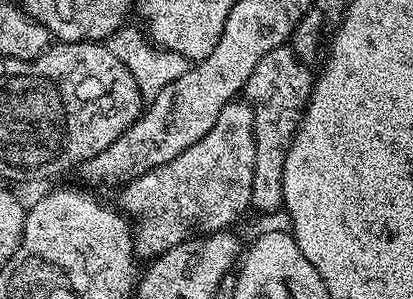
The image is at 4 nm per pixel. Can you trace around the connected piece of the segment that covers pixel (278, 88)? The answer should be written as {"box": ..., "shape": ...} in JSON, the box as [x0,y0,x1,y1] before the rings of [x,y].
{"box":[243,47,314,211],"shape":[[[281,47],[262,55],[258,59],[258,67],[250,75],[247,85],[244,86],[243,96],[254,111],[254,187],[252,188],[252,205],[260,211],[277,210],[284,203],[283,175],[284,164],[288,155],[288,148],[292,146],[292,140],[296,129],[304,120],[304,109],[308,106],[308,100],[312,97],[314,73],[309,66],[301,62],[300,58],[292,52],[291,48]]]}

